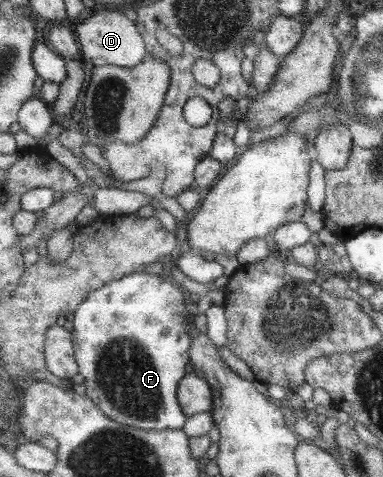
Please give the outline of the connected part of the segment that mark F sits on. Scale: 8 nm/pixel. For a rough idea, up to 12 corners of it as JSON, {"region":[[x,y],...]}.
{"region":[[140,270],[74,314],[88,398],[183,429],[194,316]]}

